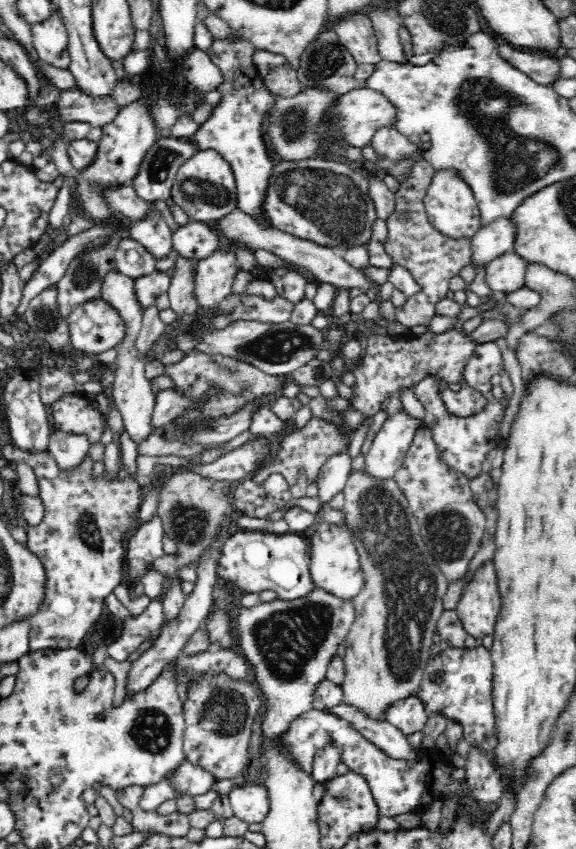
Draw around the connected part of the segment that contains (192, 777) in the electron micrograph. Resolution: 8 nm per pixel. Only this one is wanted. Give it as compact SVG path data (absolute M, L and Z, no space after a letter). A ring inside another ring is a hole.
M186 763L171 776L171 781L177 788L194 796L200 796L200 794L210 792L218 780L212 772L198 765Z

